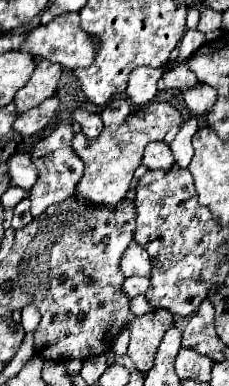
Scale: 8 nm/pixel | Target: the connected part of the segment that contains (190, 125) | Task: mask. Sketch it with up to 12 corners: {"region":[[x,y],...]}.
{"region":[[198,119],[184,121],[180,133],[170,143],[176,165],[186,169],[194,155],[192,135]]}

